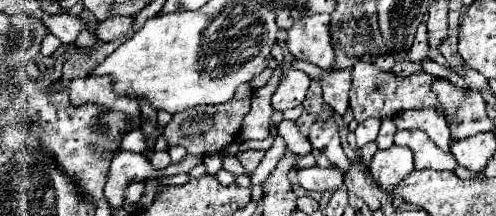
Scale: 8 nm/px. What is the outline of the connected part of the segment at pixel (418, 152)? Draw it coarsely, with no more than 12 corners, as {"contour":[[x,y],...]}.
{"contour":[[399,130],[395,144],[413,152],[415,168],[455,170],[451,154],[421,130]]}

